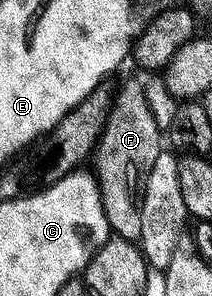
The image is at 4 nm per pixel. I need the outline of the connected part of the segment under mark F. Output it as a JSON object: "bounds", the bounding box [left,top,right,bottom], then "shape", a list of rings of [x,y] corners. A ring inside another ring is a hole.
{"bounds":[95,82,163,244],"shape":[[[144,82],[125,83],[121,89],[119,87],[105,131],[95,150],[95,174],[110,232],[116,238],[126,239],[135,244],[140,244],[143,237],[141,200],[145,182],[151,173],[151,165],[155,165],[155,161],[163,154],[163,129],[155,121],[155,113],[151,113],[149,103],[145,99],[145,89]]]}

